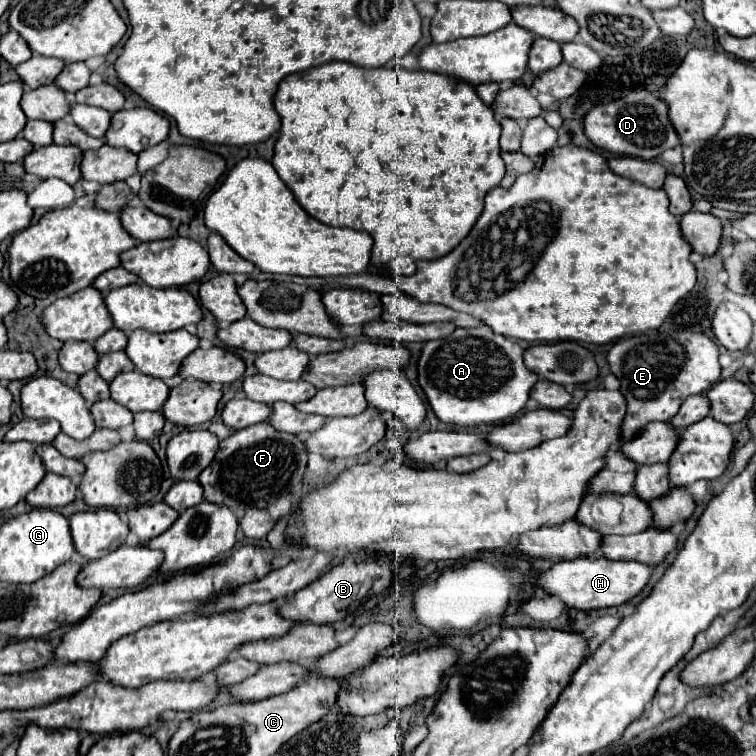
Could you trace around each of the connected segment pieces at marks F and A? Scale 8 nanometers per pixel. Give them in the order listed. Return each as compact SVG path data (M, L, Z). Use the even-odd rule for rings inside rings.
M267 421L255 423L221 441L215 461L199 475L199 483L205 489L207 501L227 505L235 509L237 515L243 515L251 505L269 507L283 495L291 493L303 479L307 455L303 441L293 433L279 433L277 429L271 429Z
M479 325L473 329L457 327L449 337L427 341L419 357L419 385L423 387L431 409L435 415L453 427L477 427L495 425L499 421L513 419L527 403L529 391L539 381L523 363L523 349L503 335L493 333L489 325Z

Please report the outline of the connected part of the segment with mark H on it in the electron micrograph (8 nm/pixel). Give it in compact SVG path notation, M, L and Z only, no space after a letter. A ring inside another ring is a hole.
M599 555L593 561L591 557L559 561L539 577L539 583L551 595L557 595L567 607L591 611L617 607L631 601L647 585L651 573L653 573L651 565L639 565L639 561L607 561L603 555Z

